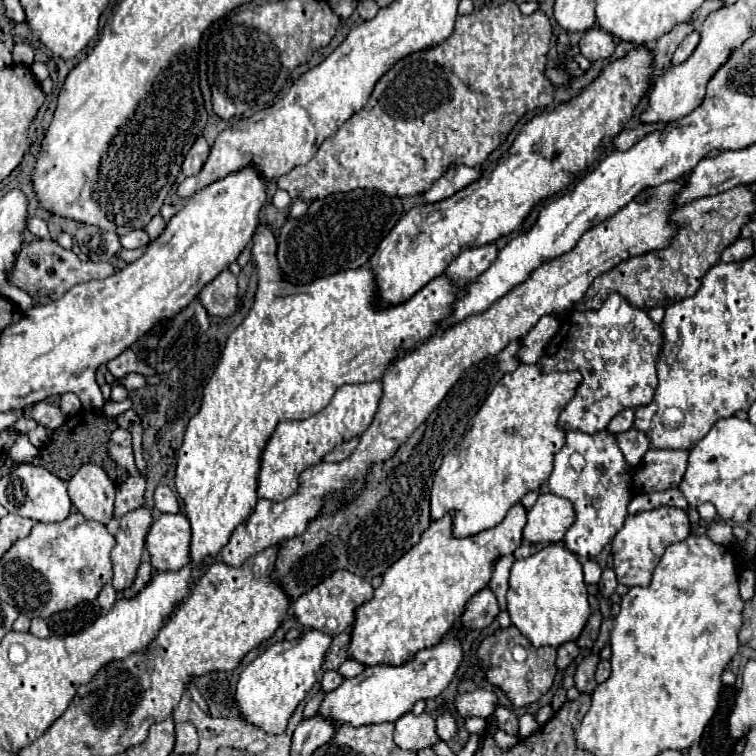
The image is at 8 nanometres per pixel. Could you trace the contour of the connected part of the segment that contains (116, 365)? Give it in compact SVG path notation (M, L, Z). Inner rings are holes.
M124 350L120 356L116 356L114 360L110 360L106 364L106 368L110 370L112 376L122 376L122 378L126 374L130 374L130 372L142 372L146 376L152 376L154 374L154 370L150 366L142 364L142 360L134 354L134 350Z

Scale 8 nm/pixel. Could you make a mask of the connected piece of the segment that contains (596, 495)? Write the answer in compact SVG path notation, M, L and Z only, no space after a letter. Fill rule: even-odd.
M608 430L596 434L568 432L566 444L556 454L554 470L548 480L550 492L570 500L576 510L576 520L564 536L564 544L568 550L578 554L580 558L592 560L616 536L616 532L624 526L624 518L628 514L626 508L632 500L630 492L632 476L634 468L624 460L612 432Z

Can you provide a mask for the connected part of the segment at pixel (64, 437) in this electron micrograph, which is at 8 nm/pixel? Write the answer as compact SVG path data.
M82 412L82 414L70 416L62 428L54 430L50 442L40 450L38 458L32 464L38 464L38 466L48 468L50 472L54 472L62 480L70 480L82 464L94 460L100 468L104 468L108 472L108 476L110 476L110 480L114 484L122 484L128 478L128 472L126 472L126 468L118 466L108 456L108 430L106 428L108 428L108 420L106 418L100 418L94 412Z

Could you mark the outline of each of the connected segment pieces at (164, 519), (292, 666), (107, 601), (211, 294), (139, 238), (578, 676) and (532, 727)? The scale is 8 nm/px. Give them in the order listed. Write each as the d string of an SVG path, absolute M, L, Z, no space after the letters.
M160 514L146 536L150 562L160 572L176 572L190 562L190 522L184 514Z
M308 630L294 640L272 644L262 656L258 656L252 664L248 664L240 674L236 688L236 700L242 718L250 724L260 726L268 734L284 732L288 718L292 716L296 706L306 698L310 688L316 684L330 644L332 636L320 630Z
M106 584L104 588L102 588L102 592L100 592L100 596L98 596L98 602L100 602L100 608L102 610L110 610L114 604L116 604L116 600L118 600L118 596L116 596L116 590L112 588L112 584Z
M230 270L220 272L210 284L200 292L200 302L210 316L230 316L238 304L236 276Z
M132 230L128 234L124 234L122 238L122 246L132 250L132 248L144 248L150 244L150 236L146 234L146 230Z
M590 654L588 658L584 658L580 664L578 664L578 670L574 674L574 686L580 694L592 694L594 688L598 686L596 680L594 680L594 670L596 670L596 664L598 664L598 656Z
M530 714L530 718L520 718L519 719L519 732L518 737L520 739L527 738L532 735L534 732L538 731L540 726L536 724L536 720L534 720L534 716Z

